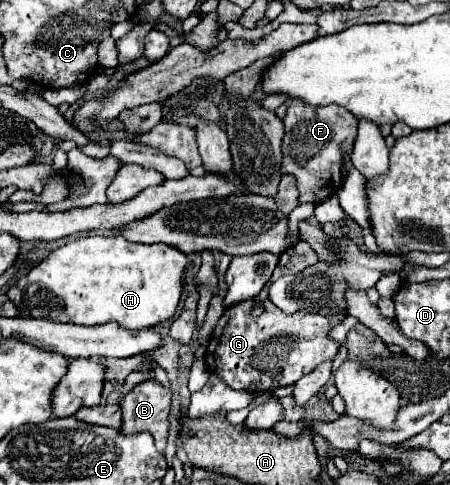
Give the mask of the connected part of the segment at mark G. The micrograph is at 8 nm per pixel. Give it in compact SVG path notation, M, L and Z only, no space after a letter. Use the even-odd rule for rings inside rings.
M267 287L257 295L257 301L263 301L265 307L263 315L257 319L251 317L255 303L251 299L227 307L211 335L211 343L205 353L205 361L211 373L221 377L231 389L265 393L275 387L293 385L303 375L311 373L315 367L331 361L337 355L341 343L329 339L329 331L339 325L345 315L323 317L307 311L285 315L267 299Z

